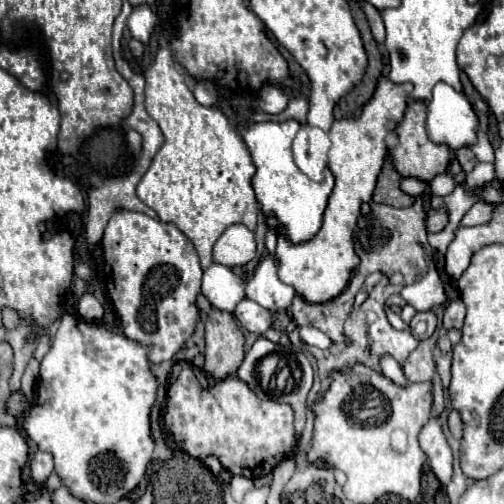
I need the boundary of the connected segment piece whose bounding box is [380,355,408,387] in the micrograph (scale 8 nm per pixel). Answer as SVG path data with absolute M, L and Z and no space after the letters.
M384 355L382 361L380 361L380 365L382 365L382 373L384 373L384 377L388 377L392 383L396 383L396 385L400 385L400 387L408 385L408 379L404 377L402 365L400 365L394 357Z

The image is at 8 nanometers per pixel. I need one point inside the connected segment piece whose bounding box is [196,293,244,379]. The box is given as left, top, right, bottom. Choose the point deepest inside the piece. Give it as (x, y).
(224, 341)

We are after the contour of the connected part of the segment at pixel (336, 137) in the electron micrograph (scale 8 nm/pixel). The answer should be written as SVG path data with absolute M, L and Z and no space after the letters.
M386 75L380 77L372 99L364 105L360 117L336 119L328 131L332 149L328 157L328 167L336 179L332 197L328 199L328 207L324 211L324 221L316 237L310 241L302 241L300 245L288 241L286 237L278 237L276 245L276 261L278 261L278 277L292 285L300 297L308 303L326 303L338 297L356 265L360 265L360 257L356 257L354 249L354 229L360 217L362 203L372 201L372 193L376 187L376 179L386 159L386 135L398 125L406 109L406 89L404 85L396 85L388 81Z

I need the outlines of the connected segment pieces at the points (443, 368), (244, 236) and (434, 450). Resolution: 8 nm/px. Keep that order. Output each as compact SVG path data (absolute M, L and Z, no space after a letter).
M438 347L434 351L434 359L436 359L436 367L440 377L450 377L450 365L452 365L452 353L442 353Z
M246 225L228 227L214 245L214 263L220 265L246 265L256 255L254 233Z
M432 415L428 423L420 431L420 447L428 455L430 467L440 479L442 485L446 485L452 477L452 449L444 437L444 431L440 427L438 415Z

